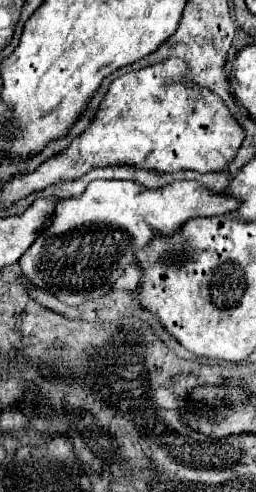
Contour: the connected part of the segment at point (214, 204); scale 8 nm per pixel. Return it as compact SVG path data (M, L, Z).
M94 180L88 184L88 188L80 196L60 200L56 204L48 228L42 230L36 242L22 254L22 260L18 260L18 264L20 264L22 276L34 288L50 292L58 296L58 300L70 306L80 306L82 302L90 298L94 300L112 292L114 282L124 274L124 270L136 264L136 252L142 250L154 236L170 236L178 232L178 228L186 224L186 220L192 220L198 216L232 214L236 212L236 208L240 208L238 198L232 198L224 192L212 192L208 186L200 182L174 182L158 190L148 190L134 182Z

